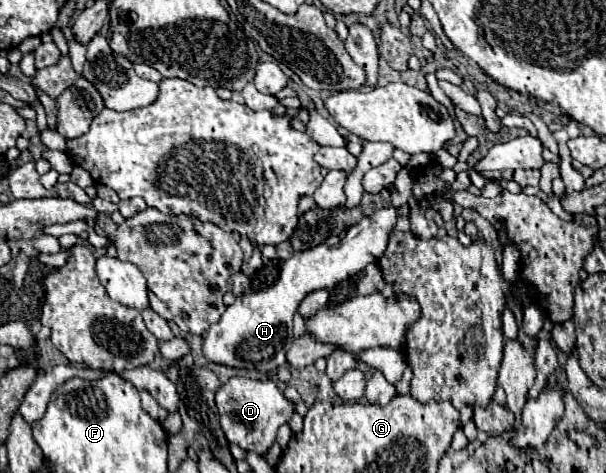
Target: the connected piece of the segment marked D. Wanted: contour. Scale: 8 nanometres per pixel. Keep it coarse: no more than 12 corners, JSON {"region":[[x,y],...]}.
{"region":[[231,377],[215,401],[227,441],[259,455],[295,413],[273,381]]}

